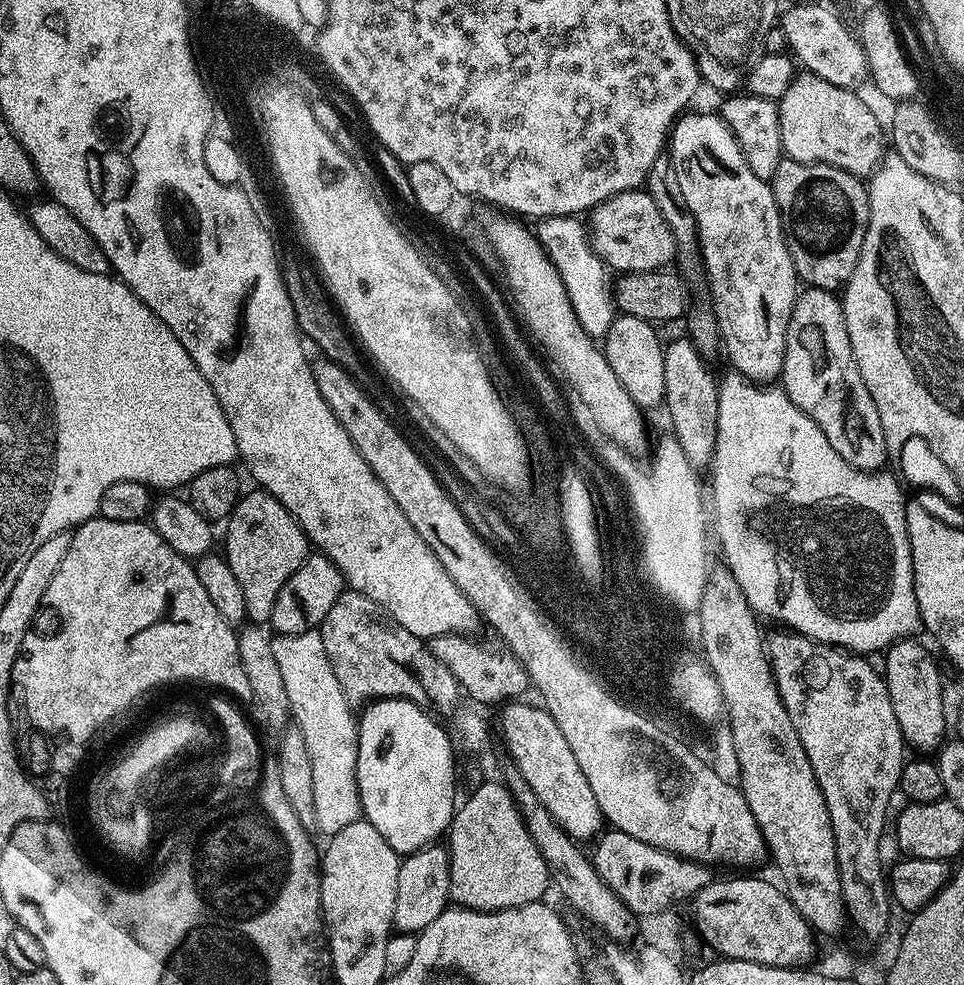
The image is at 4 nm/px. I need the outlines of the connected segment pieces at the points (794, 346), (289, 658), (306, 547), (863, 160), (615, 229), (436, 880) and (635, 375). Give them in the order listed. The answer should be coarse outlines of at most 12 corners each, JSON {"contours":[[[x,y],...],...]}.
{"contours":[[[835,291],[797,295],[782,387],[859,472],[890,453]],[[319,631],[272,636],[316,828],[361,819],[357,717]],[[245,491],[222,555],[264,626],[310,541],[278,498]],[[807,70],[778,101],[783,155],[871,177],[886,132]],[[648,191],[606,198],[586,220],[613,273],[654,272],[676,239]],[[437,842],[407,853],[392,923],[419,934],[449,907],[450,858]],[[620,314],[602,351],[642,410],[664,404],[653,321]]]}

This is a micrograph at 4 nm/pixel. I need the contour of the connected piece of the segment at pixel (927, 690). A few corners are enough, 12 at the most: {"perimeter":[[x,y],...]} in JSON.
{"perimeter":[[919,639],[884,652],[884,685],[909,749],[945,743],[944,684]]}

